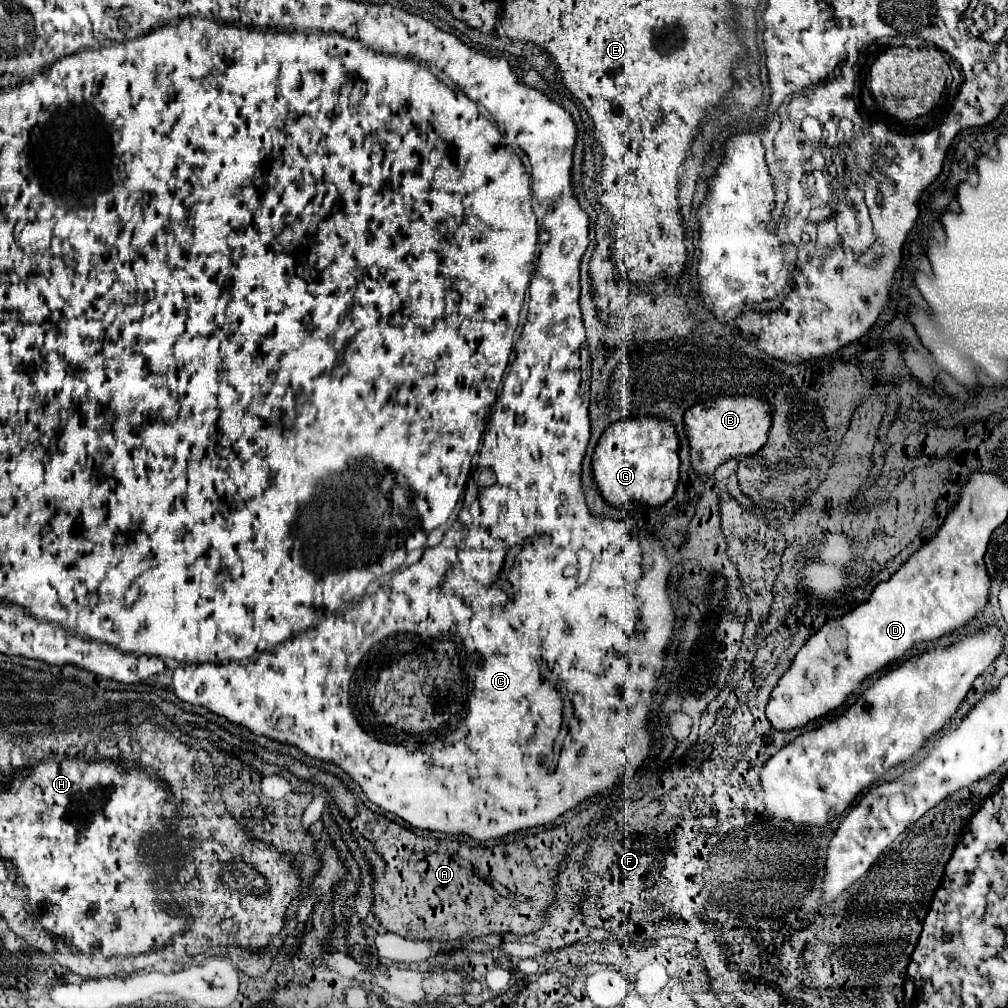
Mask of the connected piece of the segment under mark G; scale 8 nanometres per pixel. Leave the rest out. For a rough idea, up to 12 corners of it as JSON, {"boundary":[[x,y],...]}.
{"boundary":[[666,418],[610,424],[592,458],[602,496],[662,506],[680,482]]}

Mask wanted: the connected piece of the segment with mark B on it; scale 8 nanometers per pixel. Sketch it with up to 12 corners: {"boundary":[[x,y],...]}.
{"boundary":[[718,396],[688,408],[692,468],[766,444],[772,406]]}

